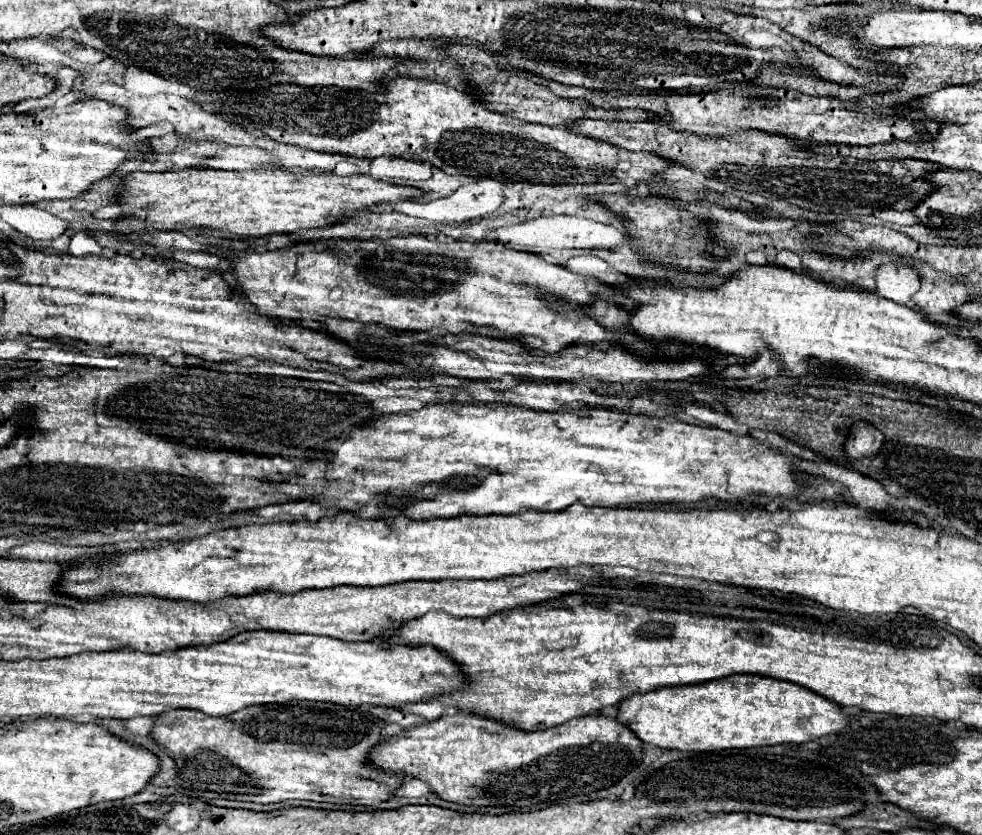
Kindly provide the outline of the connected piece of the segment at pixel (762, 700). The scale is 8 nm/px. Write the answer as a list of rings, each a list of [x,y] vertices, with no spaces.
[[[734,674],[694,686],[658,688],[656,692],[634,694],[618,706],[618,720],[628,724],[642,742],[684,752],[714,752],[784,742],[802,744],[842,732],[850,724],[850,716],[836,702],[804,686],[754,674]]]

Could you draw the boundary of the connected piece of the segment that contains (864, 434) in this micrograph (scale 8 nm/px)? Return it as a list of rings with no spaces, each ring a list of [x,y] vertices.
[[[858,420],[852,424],[852,432],[848,432],[848,440],[844,440],[844,452],[848,452],[848,458],[858,460],[864,454],[874,456],[880,446],[884,444],[884,434],[870,424],[864,424]]]

